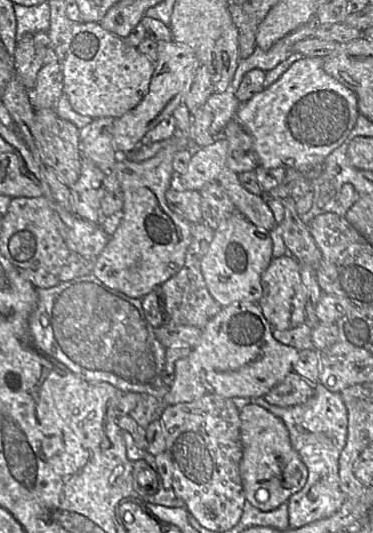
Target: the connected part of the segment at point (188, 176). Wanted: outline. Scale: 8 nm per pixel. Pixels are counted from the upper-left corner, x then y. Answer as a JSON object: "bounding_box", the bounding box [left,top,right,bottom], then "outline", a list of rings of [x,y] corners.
{"bounding_box":[171,138,228,191],"outline":[[[226,138],[217,140],[193,151],[187,169],[182,174],[174,174],[171,187],[178,190],[199,191],[206,184],[218,183],[219,176],[226,168],[228,141]]]}

